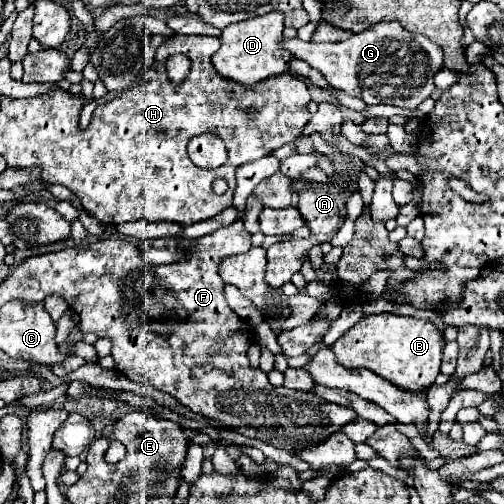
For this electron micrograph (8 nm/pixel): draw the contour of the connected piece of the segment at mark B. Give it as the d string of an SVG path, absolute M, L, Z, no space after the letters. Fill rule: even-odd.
M394 313L366 315L332 345L332 351L344 367L364 367L404 391L424 393L440 373L442 335L428 319Z

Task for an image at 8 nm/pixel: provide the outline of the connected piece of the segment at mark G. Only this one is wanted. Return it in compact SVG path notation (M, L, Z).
M396 21L374 23L368 31L352 35L340 43L312 43L286 39L284 47L296 57L318 69L326 81L350 97L358 97L368 105L398 105L404 109L418 107L432 95L432 79L442 69L442 51L422 35L412 35Z

